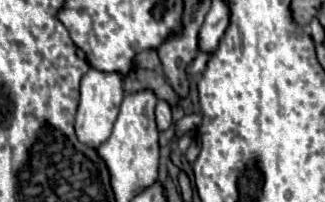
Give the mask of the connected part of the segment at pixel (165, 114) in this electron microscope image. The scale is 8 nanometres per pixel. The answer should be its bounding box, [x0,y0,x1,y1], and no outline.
[156,101,172,131]

